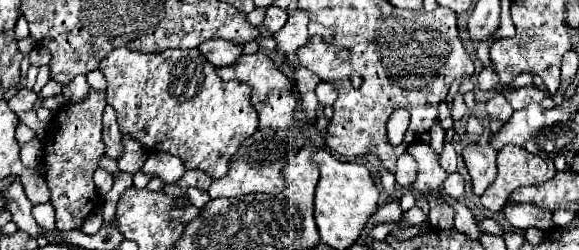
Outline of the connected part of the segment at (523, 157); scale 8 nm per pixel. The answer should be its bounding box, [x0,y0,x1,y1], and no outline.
[481,146,555,212]

